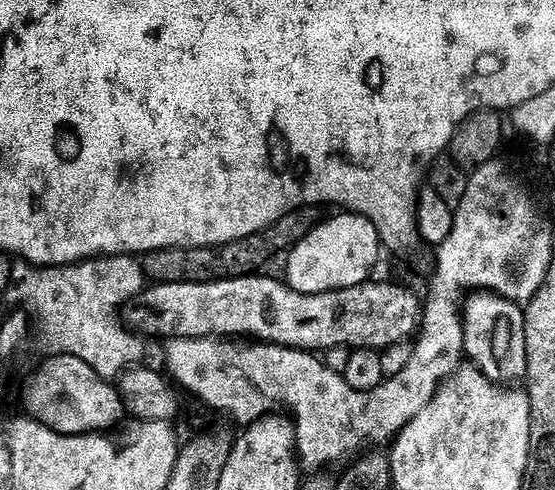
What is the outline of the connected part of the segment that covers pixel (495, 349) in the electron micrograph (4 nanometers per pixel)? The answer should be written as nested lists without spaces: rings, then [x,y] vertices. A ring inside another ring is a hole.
[[[474,292],[465,299],[462,316],[462,344],[464,354],[481,374],[497,382],[521,379],[526,372],[526,315],[517,302],[510,302],[493,292]]]

